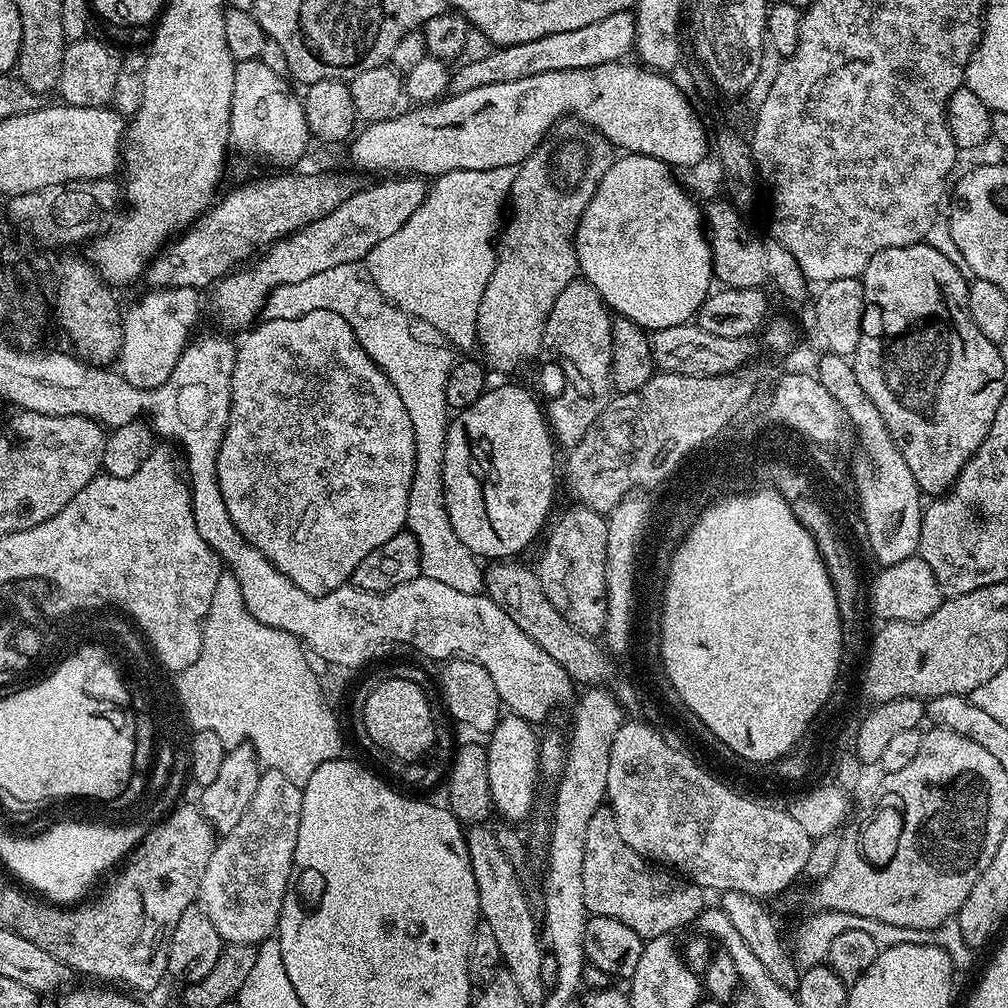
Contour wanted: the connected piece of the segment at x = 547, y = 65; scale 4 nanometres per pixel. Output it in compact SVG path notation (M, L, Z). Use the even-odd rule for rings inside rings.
M615 12L609 18L582 26L579 30L546 35L531 42L516 43L514 46L489 51L486 58L478 62L464 60L461 68L453 67L448 77L447 95L466 94L466 90L478 90L478 86L493 85L494 82L517 81L533 74L548 73L550 70L586 69L594 66L617 63L635 47L636 22L629 12Z

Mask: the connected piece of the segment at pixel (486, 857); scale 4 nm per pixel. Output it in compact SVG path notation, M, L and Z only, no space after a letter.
M469 827L464 841L470 854L470 866L474 870L474 882L478 886L480 919L488 923L490 930L494 930L503 967L510 978L514 978L518 990L522 990L522 998L526 998L530 1006L540 1006L546 993L546 985L542 982L542 958L546 952L538 931L537 913L536 916L532 913L532 904L520 885L521 873L499 846L491 827Z

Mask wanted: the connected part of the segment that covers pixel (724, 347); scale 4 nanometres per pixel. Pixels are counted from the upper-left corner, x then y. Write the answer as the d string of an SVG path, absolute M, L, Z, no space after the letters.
M694 322L657 329L650 339L653 363L659 371L686 374L690 377L717 376L734 372L743 367L754 352L753 339L722 338L721 335L710 334Z

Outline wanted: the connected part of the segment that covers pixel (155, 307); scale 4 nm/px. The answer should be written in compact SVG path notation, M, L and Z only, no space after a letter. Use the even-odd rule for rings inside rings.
M152 288L129 312L127 309L123 313L124 333L118 371L130 386L145 390L157 388L170 378L170 370L174 370L178 358L184 353L193 335L192 327L200 316L200 296L194 288Z

